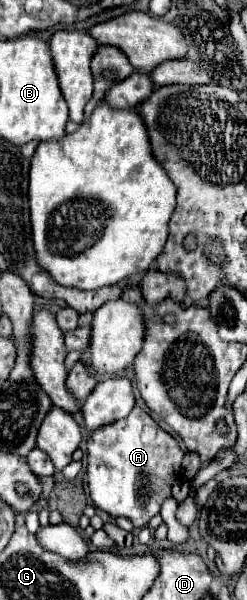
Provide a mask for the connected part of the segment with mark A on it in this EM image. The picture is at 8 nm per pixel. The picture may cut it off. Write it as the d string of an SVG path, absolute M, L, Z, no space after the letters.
M136 406L126 418L92 432L86 468L90 496L110 516L124 516L134 528L144 528L152 516L160 514L162 502L172 496L172 486L182 474L182 456L178 442Z

